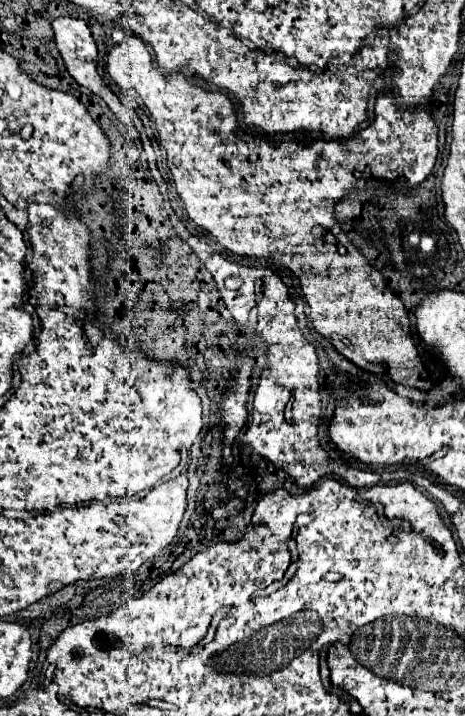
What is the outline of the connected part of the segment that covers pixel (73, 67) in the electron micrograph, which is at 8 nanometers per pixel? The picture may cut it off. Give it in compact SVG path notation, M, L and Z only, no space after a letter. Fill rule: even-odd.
M56 18L52 20L52 30L54 30L54 38L56 38L56 46L60 50L60 56L66 64L66 70L70 72L70 76L80 84L80 86L86 86L90 88L94 94L98 94L108 106L110 110L126 124L130 114L128 114L128 108L120 102L118 96L112 94L112 90L104 84L104 80L98 76L98 62L96 62L96 56L98 56L98 48L96 48L96 42L92 38L92 32L88 28L88 24L84 20L76 20L76 18Z

